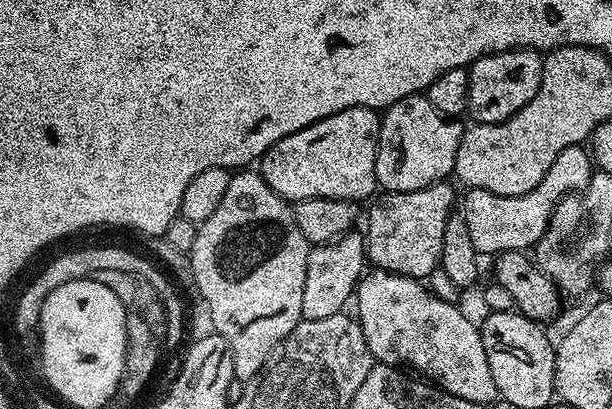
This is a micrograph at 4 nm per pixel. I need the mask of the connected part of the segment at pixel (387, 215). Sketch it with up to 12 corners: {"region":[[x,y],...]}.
{"region":[[443,181],[375,198],[364,215],[377,270],[439,270],[454,191]]}

